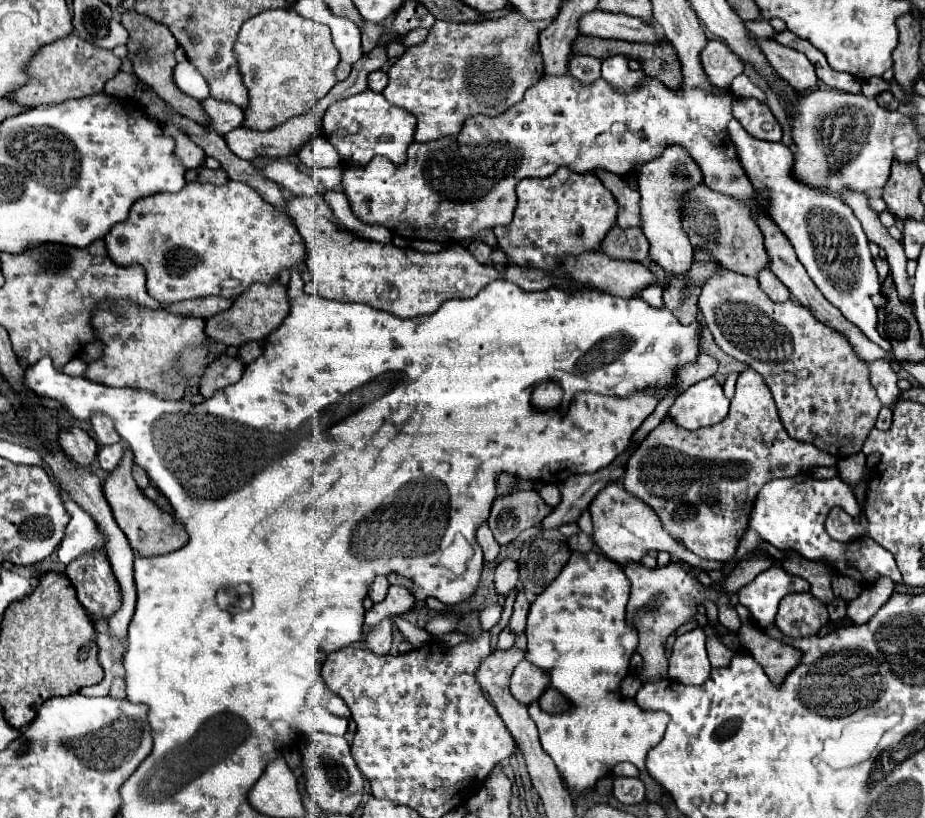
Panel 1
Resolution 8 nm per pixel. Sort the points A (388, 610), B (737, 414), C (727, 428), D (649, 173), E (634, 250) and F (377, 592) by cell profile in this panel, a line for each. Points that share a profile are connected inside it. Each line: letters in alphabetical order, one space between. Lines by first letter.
A
B C
D
E
F

